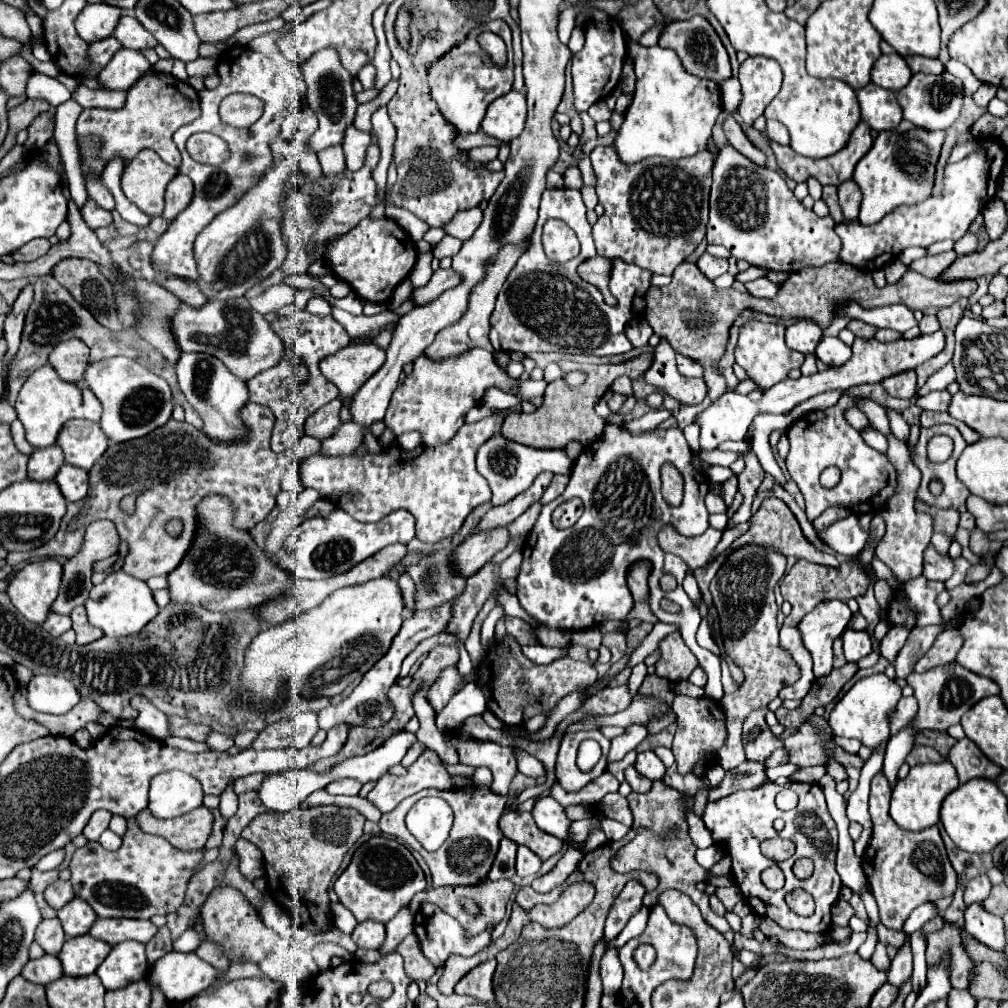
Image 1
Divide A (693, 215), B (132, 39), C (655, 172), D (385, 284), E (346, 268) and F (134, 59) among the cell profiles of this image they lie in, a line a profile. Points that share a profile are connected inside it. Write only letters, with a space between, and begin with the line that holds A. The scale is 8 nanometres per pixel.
A C
B
D E
F

